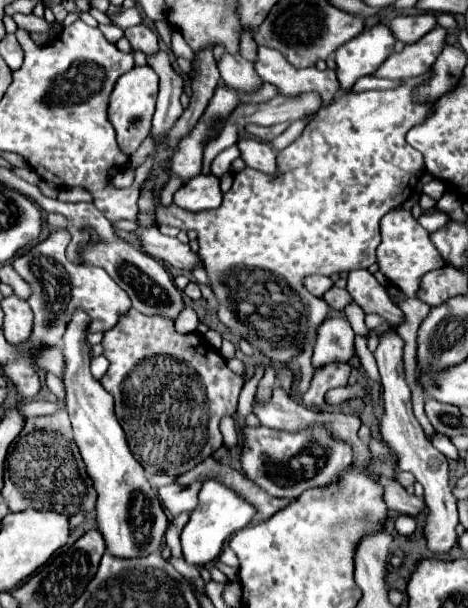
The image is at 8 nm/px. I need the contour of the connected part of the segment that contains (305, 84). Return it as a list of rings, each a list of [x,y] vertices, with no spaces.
[[[257,47],[257,59],[255,59],[255,71],[265,81],[277,87],[279,95],[285,97],[297,97],[301,93],[315,91],[321,95],[323,105],[327,107],[333,103],[335,95],[339,93],[339,81],[335,77],[335,71],[325,69],[319,71],[317,67],[305,67],[297,69],[293,65],[287,65],[285,57],[269,47]]]

